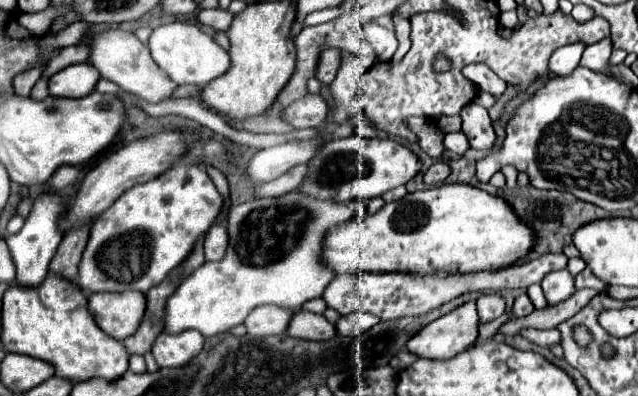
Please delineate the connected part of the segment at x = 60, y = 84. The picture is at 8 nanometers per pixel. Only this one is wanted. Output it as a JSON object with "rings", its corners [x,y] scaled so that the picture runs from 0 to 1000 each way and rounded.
{"rings":[[[114,162],[77,197],[77,237],[96,247],[130,247],[146,232],[158,187],[139,162]]]}

